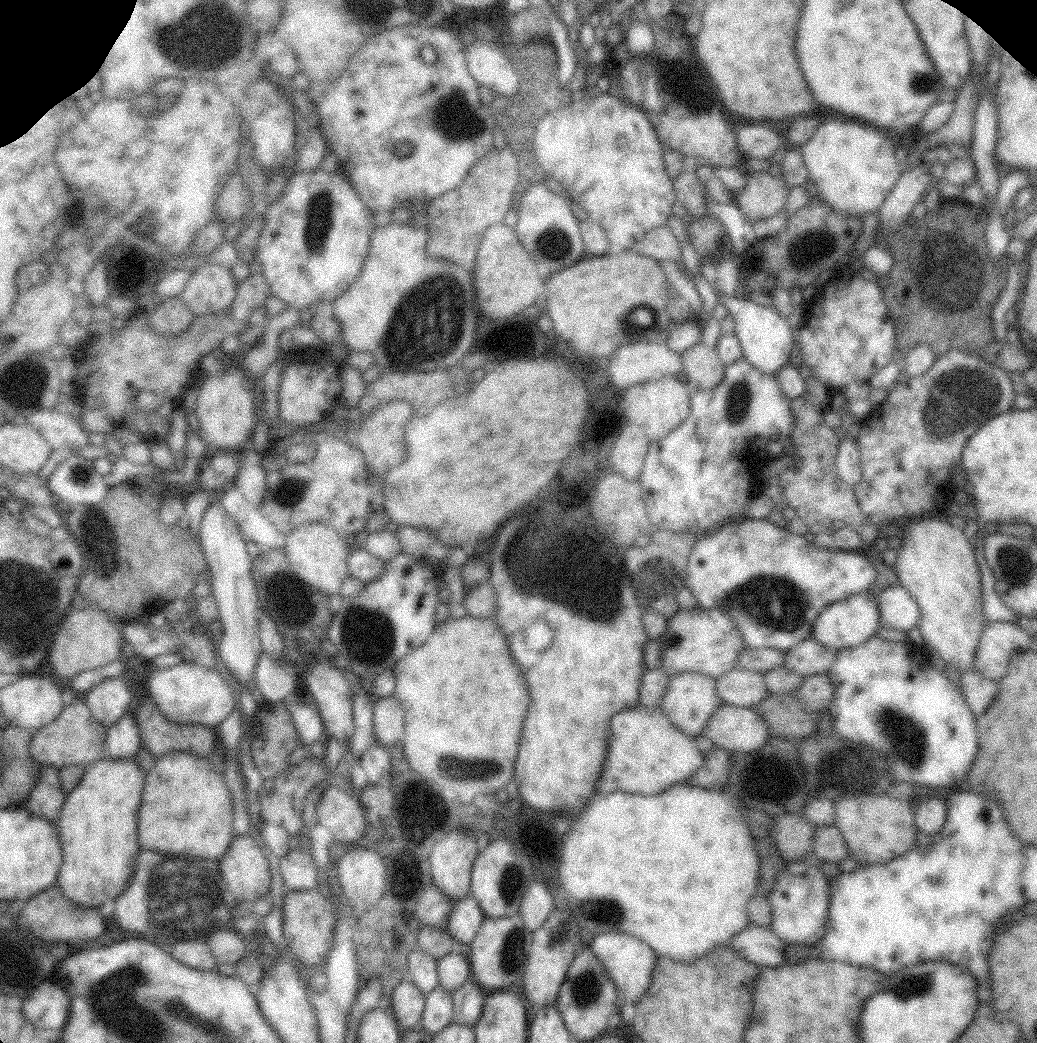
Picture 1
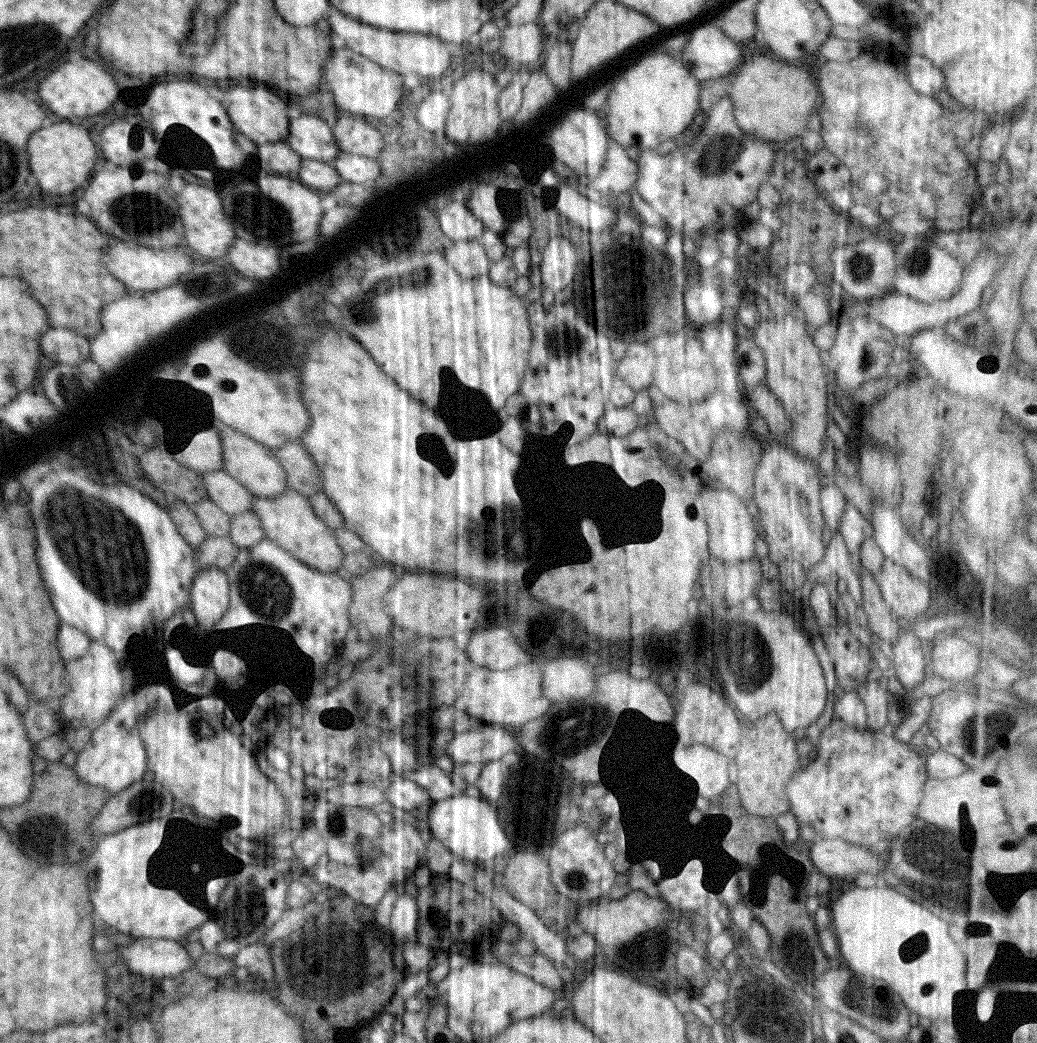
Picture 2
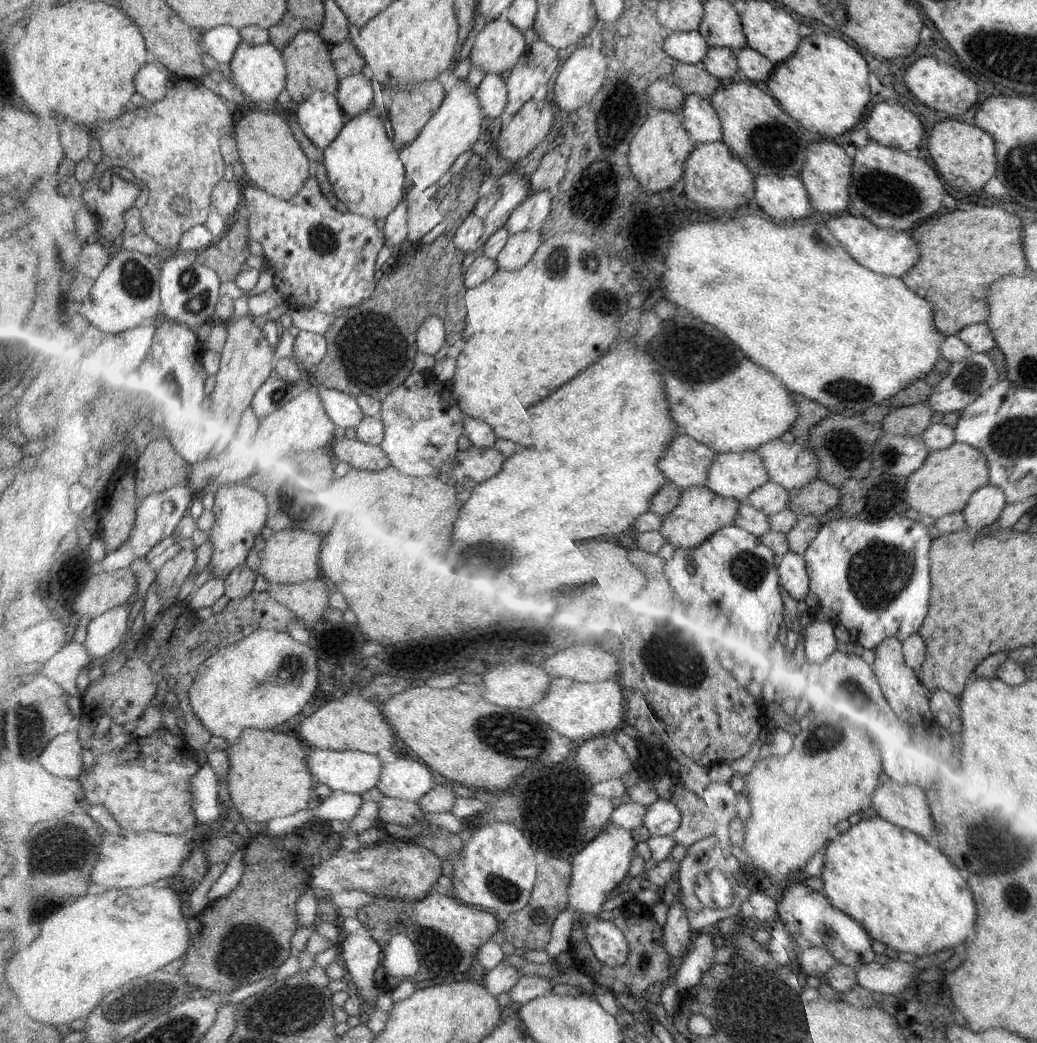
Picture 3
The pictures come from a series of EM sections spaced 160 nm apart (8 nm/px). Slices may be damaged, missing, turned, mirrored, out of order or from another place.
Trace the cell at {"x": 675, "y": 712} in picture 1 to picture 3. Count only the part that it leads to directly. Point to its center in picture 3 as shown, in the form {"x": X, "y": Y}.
{"x": 737, "y": 474}

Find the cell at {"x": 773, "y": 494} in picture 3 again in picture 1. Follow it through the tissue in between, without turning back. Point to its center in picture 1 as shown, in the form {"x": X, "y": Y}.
{"x": 740, "y": 687}

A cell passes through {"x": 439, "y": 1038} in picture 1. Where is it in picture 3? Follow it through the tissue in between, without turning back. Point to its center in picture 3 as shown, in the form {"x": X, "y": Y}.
{"x": 771, "y": 29}

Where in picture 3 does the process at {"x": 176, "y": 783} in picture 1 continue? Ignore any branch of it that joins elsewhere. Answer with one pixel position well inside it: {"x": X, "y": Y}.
{"x": 417, "y": 38}

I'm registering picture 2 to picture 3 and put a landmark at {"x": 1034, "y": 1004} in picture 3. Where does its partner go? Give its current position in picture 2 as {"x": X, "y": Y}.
{"x": 39, "y": 989}

